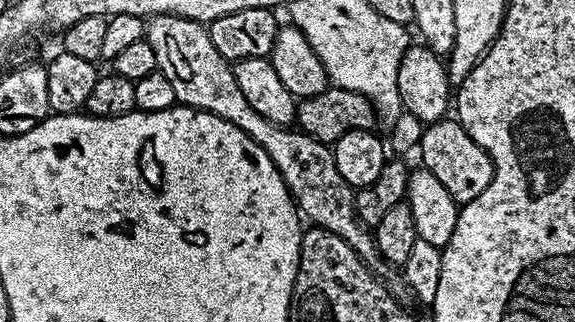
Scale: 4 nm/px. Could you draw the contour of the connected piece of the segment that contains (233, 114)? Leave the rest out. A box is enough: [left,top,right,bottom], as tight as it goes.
[144,16,379,262]

